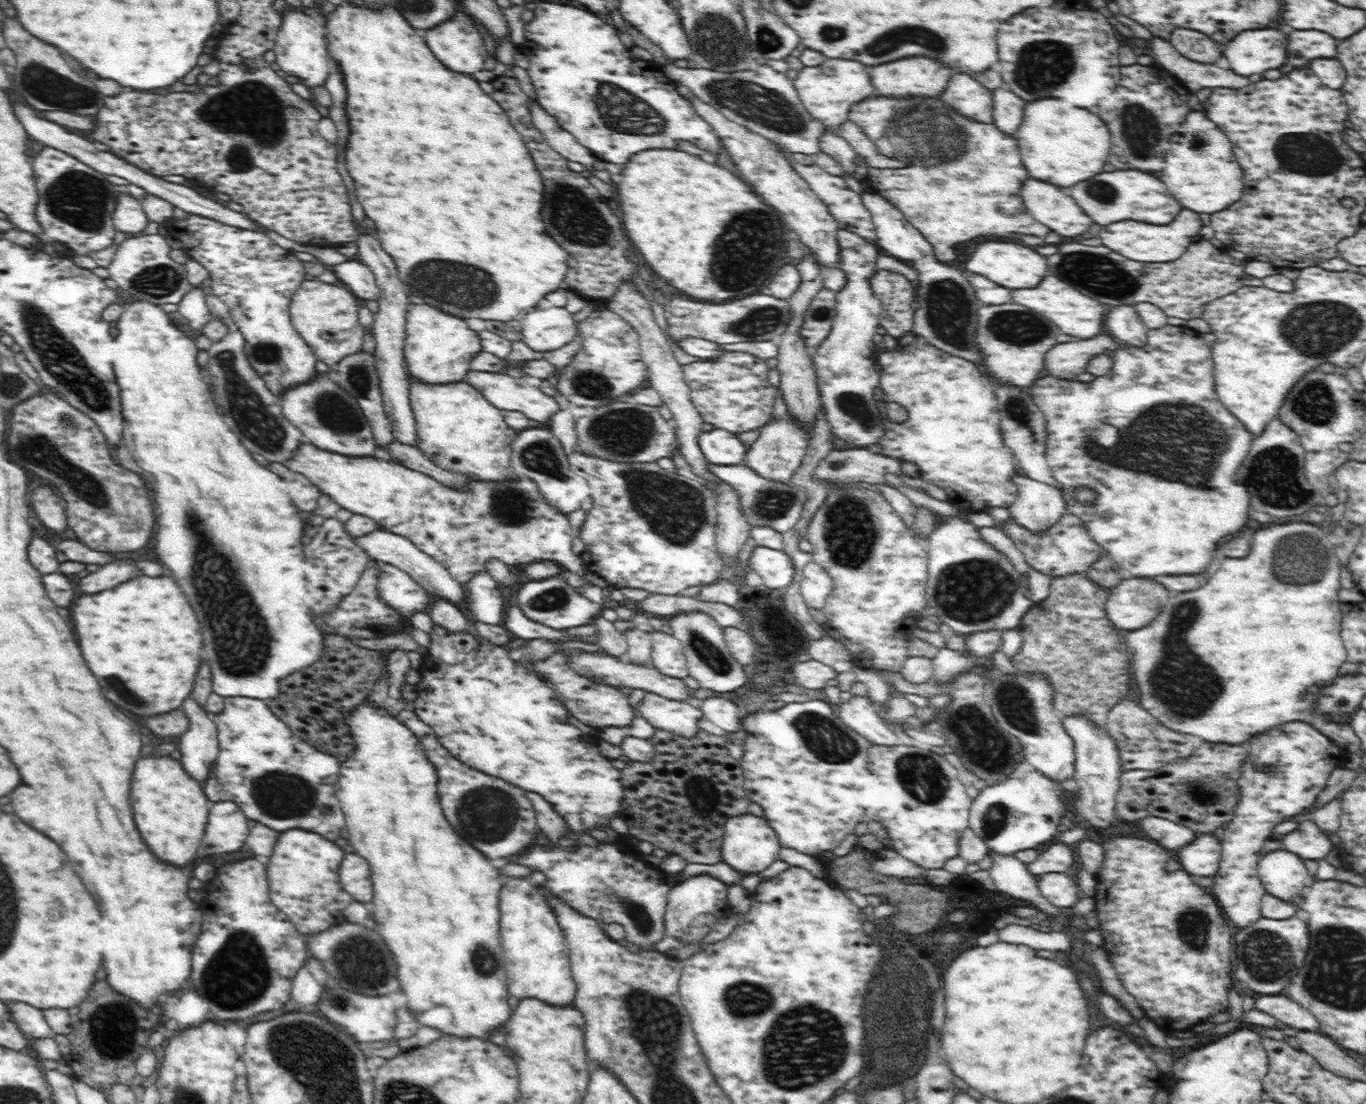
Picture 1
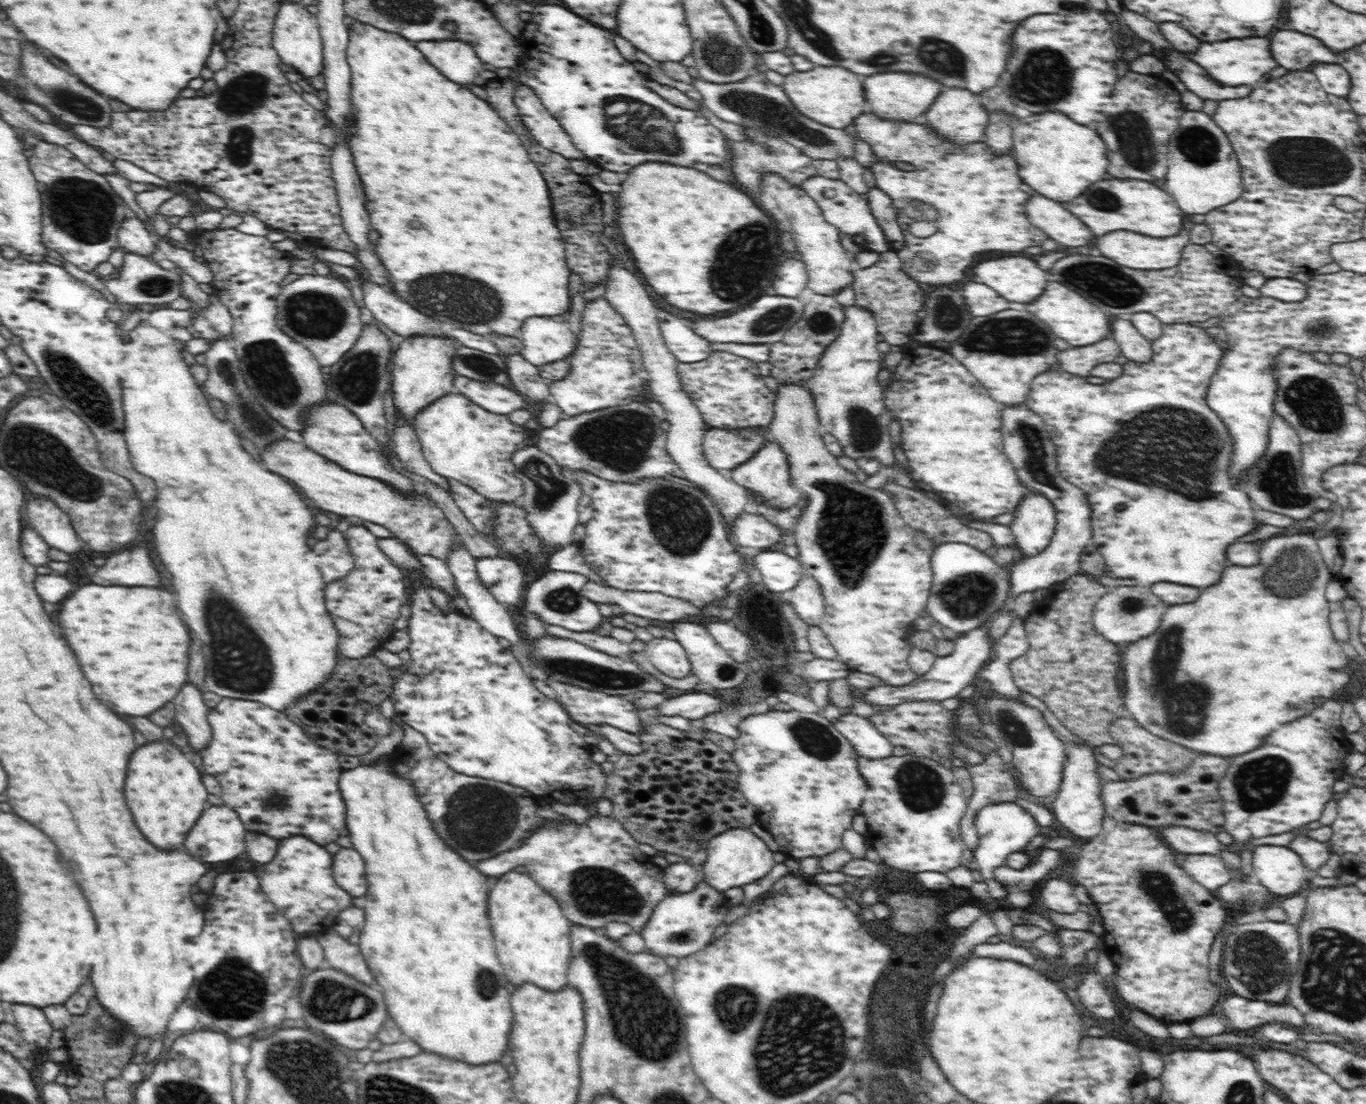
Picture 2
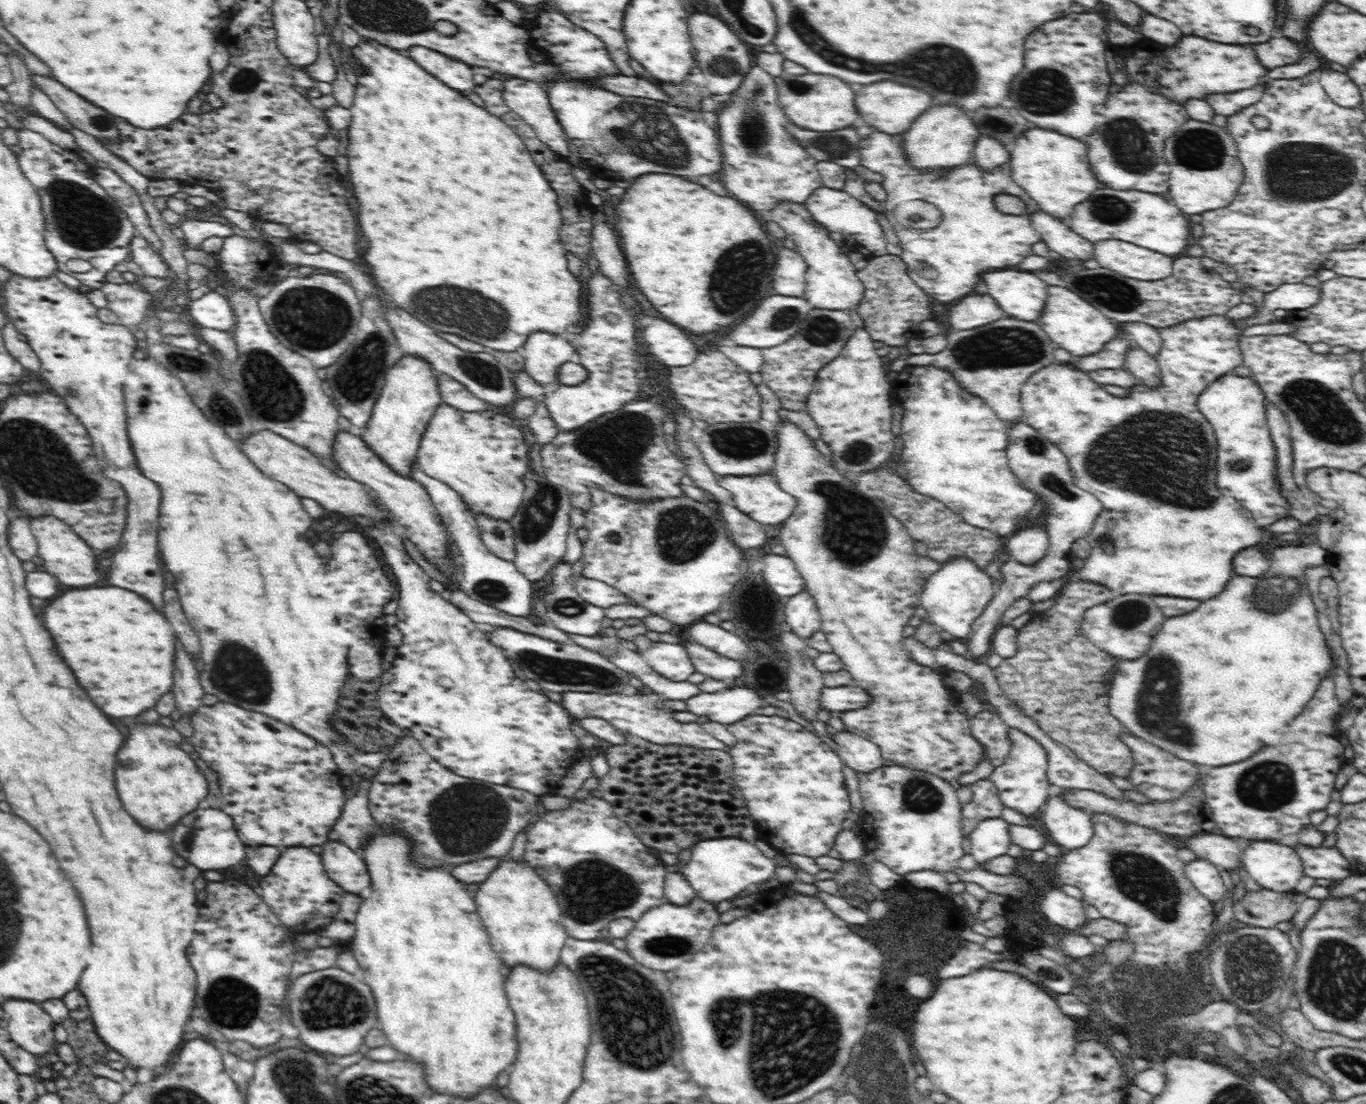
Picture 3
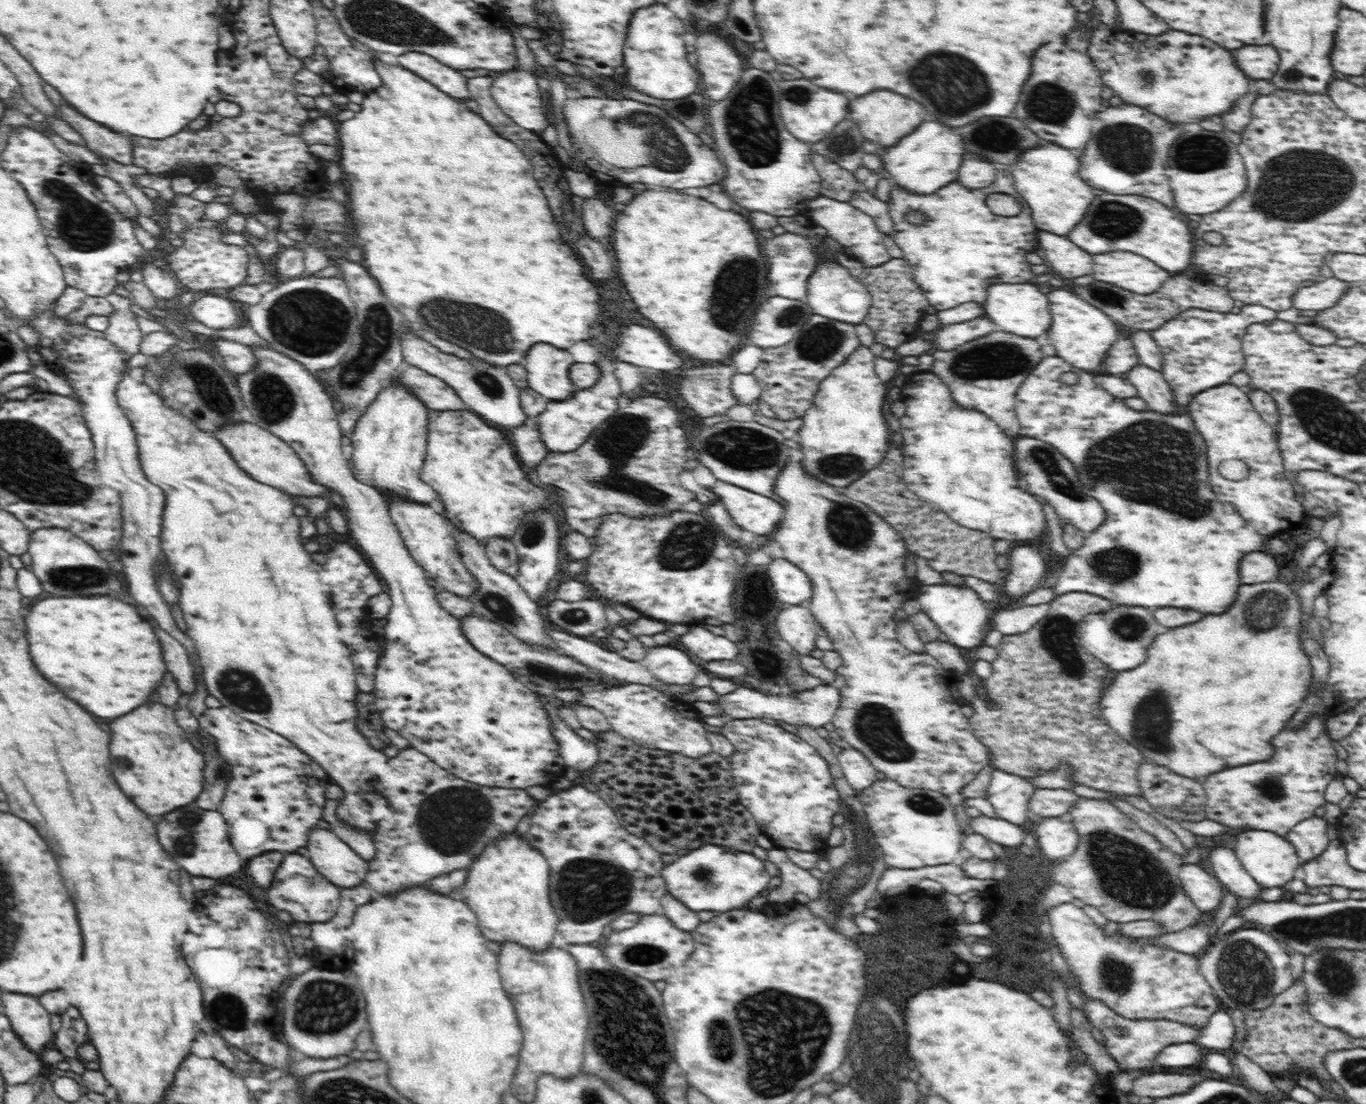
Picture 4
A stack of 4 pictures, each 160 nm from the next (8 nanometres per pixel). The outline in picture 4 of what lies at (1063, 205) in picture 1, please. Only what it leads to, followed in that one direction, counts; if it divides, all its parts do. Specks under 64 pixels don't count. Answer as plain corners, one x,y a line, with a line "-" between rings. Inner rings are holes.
1037,231
1038,248
1044,250
1045,265
1052,267
1052,273
1062,278
1078,278
1093,275
1093,256
1076,248
1067,236
1052,232

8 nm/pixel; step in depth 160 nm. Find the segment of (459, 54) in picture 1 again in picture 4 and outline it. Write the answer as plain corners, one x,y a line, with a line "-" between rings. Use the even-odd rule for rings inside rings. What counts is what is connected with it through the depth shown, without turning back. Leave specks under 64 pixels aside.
407,52
398,56
397,64
426,79
454,99
466,100
466,96
470,94
466,88
466,76
460,76
456,70
438,62
430,55

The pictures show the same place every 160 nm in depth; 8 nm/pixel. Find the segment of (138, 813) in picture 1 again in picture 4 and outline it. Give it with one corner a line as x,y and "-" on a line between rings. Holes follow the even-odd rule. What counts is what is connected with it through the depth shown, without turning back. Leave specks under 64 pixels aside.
144,704
140,708
136,708
134,712
120,716
116,720
112,720
110,724
110,756
114,760
112,764
112,774
116,776
122,792
148,816
162,816
168,814
176,808
186,806
190,802
194,802
198,798
198,794
202,792
204,786
204,756
194,750
192,742
186,738
184,730
176,724
174,710
166,708
162,704

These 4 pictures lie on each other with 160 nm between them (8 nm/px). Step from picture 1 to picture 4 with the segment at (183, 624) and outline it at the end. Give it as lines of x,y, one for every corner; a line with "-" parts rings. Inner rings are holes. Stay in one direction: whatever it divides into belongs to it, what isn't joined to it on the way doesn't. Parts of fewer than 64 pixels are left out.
76,596
76,598
46,598
32,606
26,616
30,654
38,670
56,684
64,694
84,706
98,718
118,718
136,710
160,686
166,664
162,658
158,636
152,624
146,622
134,604
114,596

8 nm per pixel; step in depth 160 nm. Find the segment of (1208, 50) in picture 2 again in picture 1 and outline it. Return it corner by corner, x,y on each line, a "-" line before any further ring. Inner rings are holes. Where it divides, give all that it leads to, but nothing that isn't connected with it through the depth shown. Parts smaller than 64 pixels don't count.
1274,28
1248,30
1226,44
1224,56
1236,74
1252,76
1288,62
1286,56
1288,36

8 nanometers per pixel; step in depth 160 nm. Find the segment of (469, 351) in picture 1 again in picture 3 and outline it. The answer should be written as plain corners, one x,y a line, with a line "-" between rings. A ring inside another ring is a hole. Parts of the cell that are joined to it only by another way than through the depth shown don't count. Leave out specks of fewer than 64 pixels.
402,355
384,373
384,386
360,437
392,471
412,479
411,464
416,463
422,435
441,404
436,372
426,359

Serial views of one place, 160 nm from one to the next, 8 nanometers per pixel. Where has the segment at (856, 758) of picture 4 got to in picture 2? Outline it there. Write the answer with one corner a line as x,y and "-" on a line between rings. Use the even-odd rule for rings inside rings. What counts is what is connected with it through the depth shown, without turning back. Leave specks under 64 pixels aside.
847,713
840,715
835,727
853,744
853,751
859,758
879,759
894,754
894,747
867,718

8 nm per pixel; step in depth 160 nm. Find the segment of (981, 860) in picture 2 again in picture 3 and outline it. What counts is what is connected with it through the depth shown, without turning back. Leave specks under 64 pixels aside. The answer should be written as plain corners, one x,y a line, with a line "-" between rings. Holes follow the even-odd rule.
992,817
978,823
969,834
970,854
975,858
980,868
989,860
1006,855
1012,837
1008,831
1008,823
1004,818

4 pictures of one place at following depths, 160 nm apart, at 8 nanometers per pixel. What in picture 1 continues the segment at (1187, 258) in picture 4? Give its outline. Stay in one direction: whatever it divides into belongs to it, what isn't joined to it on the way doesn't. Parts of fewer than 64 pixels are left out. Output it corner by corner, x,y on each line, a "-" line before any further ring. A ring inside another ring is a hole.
1136,170
1102,172
1084,182
1076,183
1073,187
1068,187
1065,193
1074,198
1078,206
1090,216
1092,222
1102,227
1120,220
1136,220
1156,225
1170,224
1182,210
1180,204
1168,194
1168,188
1158,178

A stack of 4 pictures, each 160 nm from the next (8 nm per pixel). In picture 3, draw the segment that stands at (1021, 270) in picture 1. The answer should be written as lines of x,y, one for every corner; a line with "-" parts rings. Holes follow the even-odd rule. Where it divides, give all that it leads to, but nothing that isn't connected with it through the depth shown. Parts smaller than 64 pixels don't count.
998,270
986,272
982,278
986,292
996,300
1009,318
1038,320
1046,304
1047,284
1035,272

